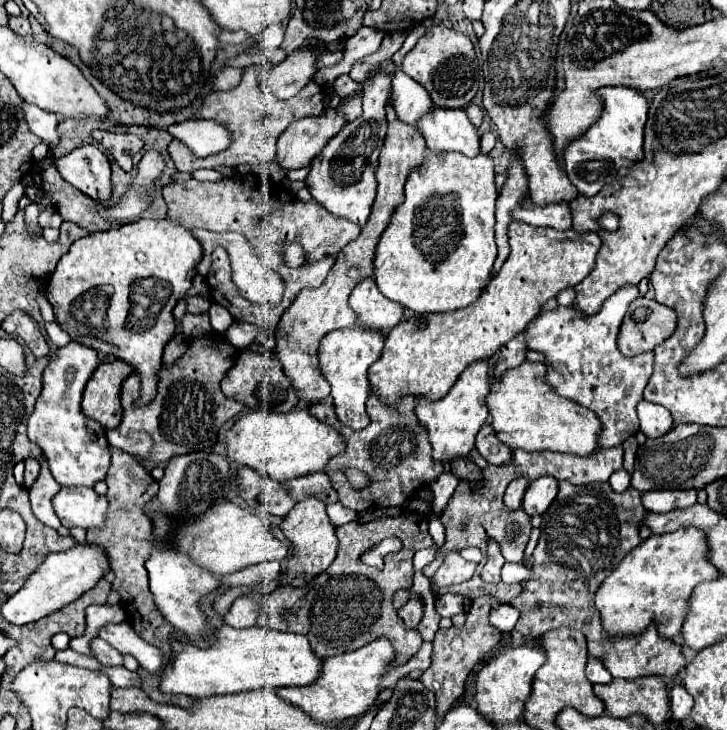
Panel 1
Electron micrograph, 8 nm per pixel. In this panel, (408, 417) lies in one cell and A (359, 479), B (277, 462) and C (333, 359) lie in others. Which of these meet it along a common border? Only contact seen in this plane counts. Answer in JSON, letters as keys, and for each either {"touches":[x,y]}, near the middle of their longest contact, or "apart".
{"A":{"touches":[351,483]},"B":{"touches":[333,428]},"C":{"touches":[345,423]}}

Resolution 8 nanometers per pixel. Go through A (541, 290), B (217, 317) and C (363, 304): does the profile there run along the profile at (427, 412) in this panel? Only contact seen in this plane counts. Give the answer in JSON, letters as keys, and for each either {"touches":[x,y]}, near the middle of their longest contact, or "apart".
{"A":{"touches":[454,382]},"B":"apart","C":"apart"}

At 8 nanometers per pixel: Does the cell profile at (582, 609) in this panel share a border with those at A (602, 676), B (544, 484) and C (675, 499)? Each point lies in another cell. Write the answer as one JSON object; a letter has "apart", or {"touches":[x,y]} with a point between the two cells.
{"A":{"touches":[603,664]},"B":{"touches":[553,499]},"C":{"touches":[641,503]}}

